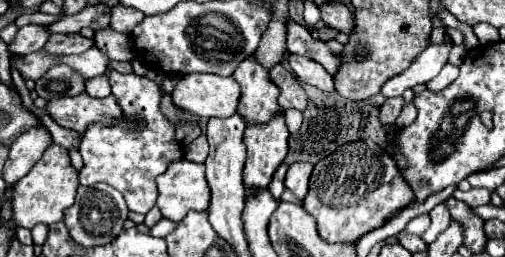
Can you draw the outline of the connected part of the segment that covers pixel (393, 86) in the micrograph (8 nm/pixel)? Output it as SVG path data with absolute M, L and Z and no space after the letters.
M444 42L444 44L432 44L430 48L426 48L408 70L404 70L402 74L390 78L384 86L382 86L382 94L386 98L394 98L394 96L402 96L402 92L406 88L412 88L416 84L424 84L430 82L440 70L442 66L448 62L448 54L452 50L452 42Z

